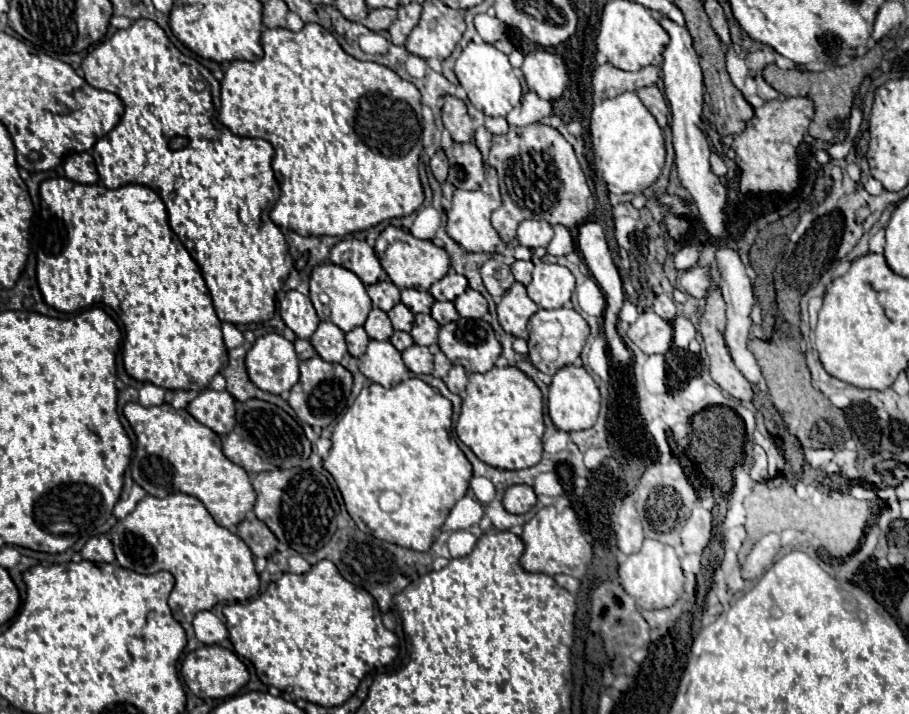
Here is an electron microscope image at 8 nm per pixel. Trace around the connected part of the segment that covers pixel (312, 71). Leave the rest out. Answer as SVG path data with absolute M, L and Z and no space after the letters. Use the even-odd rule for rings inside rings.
M306 24L300 32L292 32L288 28L274 28L264 30L262 34L262 48L264 56L258 62L246 62L246 60L234 60L230 68L224 74L222 80L222 108L220 108L220 122L234 132L236 136L248 136L248 138L264 138L274 148L274 160L272 168L276 174L276 180L280 184L280 198L276 206L270 212L270 218L284 228L292 228L302 236L346 236L358 230L366 230L370 226L380 224L382 220L390 218L402 218L418 210L418 206L424 202L424 190L422 182L418 178L418 158L422 152L422 106L420 106L420 92L412 82L402 80L394 70L376 64L376 62L362 62L354 56L346 54L338 40L324 30L320 24Z

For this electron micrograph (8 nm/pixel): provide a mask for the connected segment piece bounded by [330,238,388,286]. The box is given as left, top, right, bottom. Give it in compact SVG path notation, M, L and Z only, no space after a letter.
M358 238L340 240L330 252L330 260L334 264L340 264L352 270L366 286L388 280L388 274L380 266L380 260L376 258L374 248L370 248L364 240L358 240Z

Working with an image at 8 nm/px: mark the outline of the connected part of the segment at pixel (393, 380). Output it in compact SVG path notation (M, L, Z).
M370 340L364 356L360 356L360 372L368 380L382 384L384 388L390 388L404 378L406 366L392 342Z

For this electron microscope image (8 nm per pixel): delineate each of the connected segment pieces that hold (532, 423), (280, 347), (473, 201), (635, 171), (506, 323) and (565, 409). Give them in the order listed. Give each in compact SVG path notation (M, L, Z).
M494 366L484 374L470 374L456 434L482 462L494 468L522 470L536 466L542 458L544 434L544 402L540 388L516 366Z
M276 332L260 336L254 342L246 354L246 368L250 380L260 390L272 394L290 390L300 378L294 344Z
M486 168L486 180L482 184L482 190L456 190L452 198L452 210L448 212L446 232L450 238L454 238L464 250L468 252L488 252L488 254L504 254L506 244L498 236L498 232L490 224L490 214L502 204L500 190L498 190L498 176L494 168Z
M624 92L616 98L594 104L590 118L590 134L594 166L602 172L610 192L640 194L658 180L666 156L664 132L634 92Z
M514 282L510 290L502 296L498 304L498 320L504 332L528 340L528 320L536 312L536 304L526 294L526 288L520 282Z
M564 366L560 372L552 376L550 394L548 394L548 412L558 430L574 432L574 430L586 430L592 428L600 410L600 394L598 386L592 380L592 376L586 372L584 366Z

